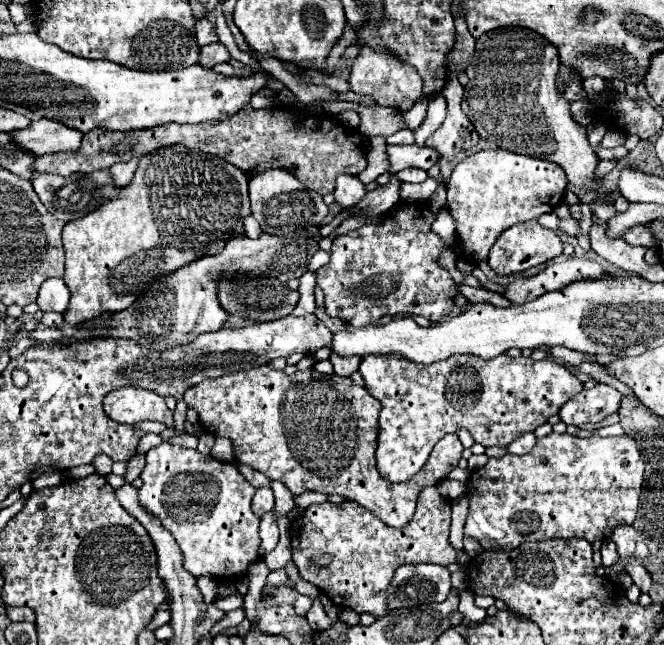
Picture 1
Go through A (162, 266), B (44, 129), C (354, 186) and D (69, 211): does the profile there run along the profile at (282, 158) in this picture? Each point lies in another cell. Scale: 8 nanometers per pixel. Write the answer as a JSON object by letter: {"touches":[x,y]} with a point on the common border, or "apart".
{"A":{"touches":[203,152]},"B":{"touches":[63,151]},"C":{"touches":[339,175]},"D":{"touches":[71,174]}}

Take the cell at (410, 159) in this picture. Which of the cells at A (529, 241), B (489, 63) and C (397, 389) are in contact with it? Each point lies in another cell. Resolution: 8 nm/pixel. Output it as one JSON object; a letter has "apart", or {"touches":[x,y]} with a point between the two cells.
{"A":"apart","B":"apart","C":"apart"}

